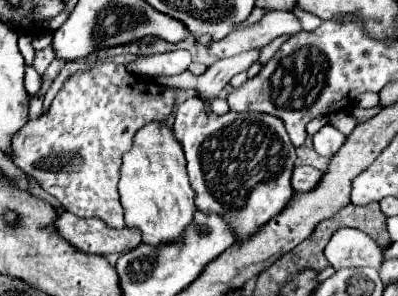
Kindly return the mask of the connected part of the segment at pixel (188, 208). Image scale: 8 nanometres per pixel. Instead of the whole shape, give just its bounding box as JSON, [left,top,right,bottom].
[119,122,195,246]

